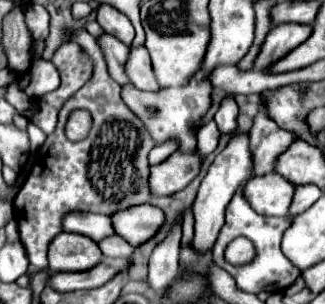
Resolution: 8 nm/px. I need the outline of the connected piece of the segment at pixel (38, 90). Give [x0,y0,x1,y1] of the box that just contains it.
[24,56,60,100]

